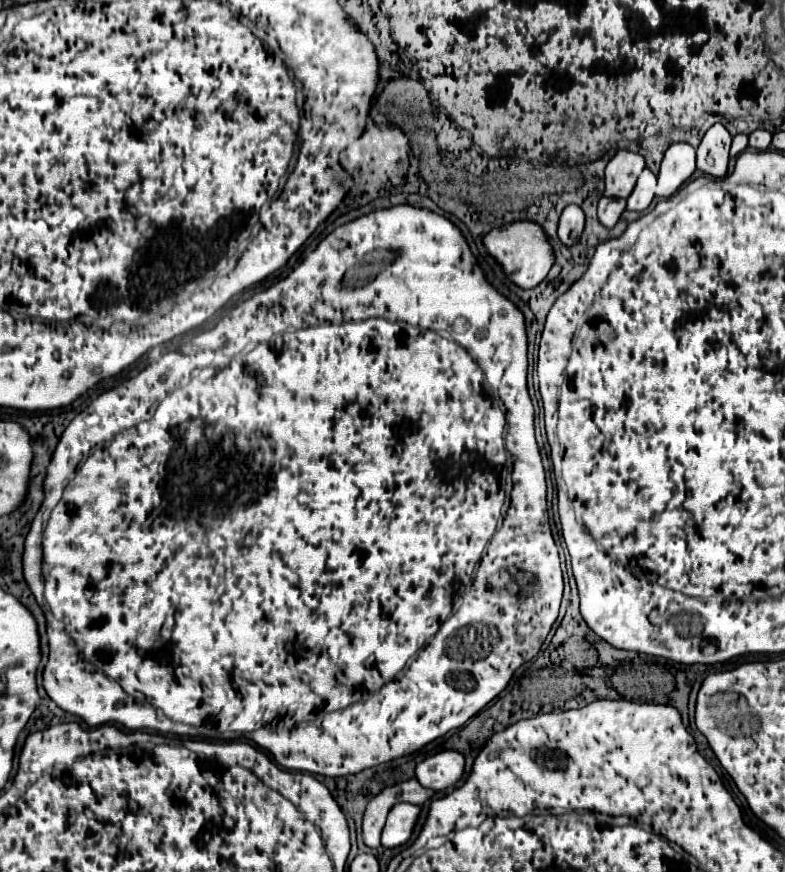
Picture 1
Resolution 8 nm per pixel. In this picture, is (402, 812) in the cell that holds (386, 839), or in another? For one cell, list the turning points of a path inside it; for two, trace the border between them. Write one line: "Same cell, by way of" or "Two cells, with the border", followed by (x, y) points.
Same cell, by way of (397, 825)

